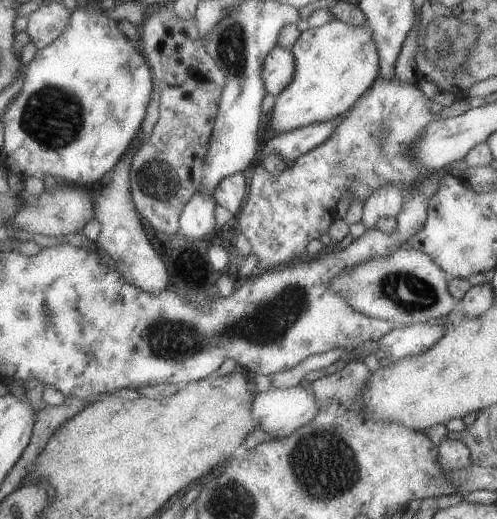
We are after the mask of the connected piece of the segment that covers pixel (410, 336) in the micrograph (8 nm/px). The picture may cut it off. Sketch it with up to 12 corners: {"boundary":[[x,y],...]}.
{"boundary":[[442,325],[398,326],[377,342],[391,360],[429,350]]}

